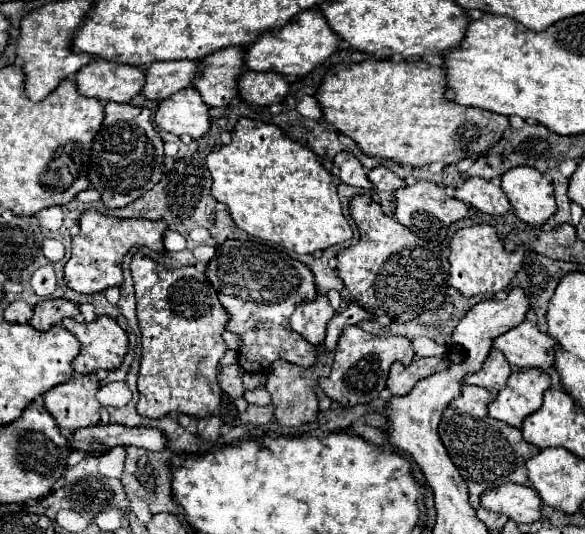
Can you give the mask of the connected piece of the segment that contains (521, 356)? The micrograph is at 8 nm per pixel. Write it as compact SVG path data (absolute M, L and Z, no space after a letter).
M522 321L518 327L496 337L494 347L502 351L508 363L516 369L544 371L548 367L554 367L556 343L532 321Z

